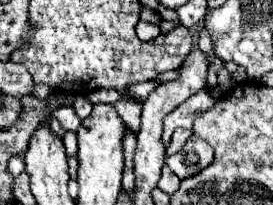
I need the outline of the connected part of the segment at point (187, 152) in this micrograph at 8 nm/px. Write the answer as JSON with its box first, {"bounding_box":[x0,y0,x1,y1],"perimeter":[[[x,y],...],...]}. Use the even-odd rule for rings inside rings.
{"bounding_box":[166,135,214,179],"perimeter":[[[192,135],[176,155],[166,157],[166,165],[180,179],[186,179],[186,177],[192,177],[192,175],[200,173],[202,169],[206,169],[212,163],[212,159],[214,159],[212,147],[204,139]]]}

